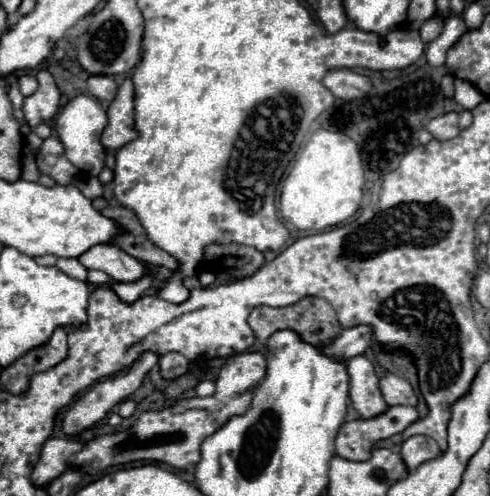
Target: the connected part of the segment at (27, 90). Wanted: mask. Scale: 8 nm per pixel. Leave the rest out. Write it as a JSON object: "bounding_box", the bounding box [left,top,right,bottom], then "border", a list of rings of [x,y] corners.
{"bounding_box":[19,76,37,96],"border":[[[21,76],[19,78],[19,90],[23,96],[31,96],[37,90],[37,80],[33,76]]]}

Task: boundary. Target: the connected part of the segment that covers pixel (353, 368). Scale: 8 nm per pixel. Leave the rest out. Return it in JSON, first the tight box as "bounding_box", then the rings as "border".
{"bounding_box":[347,356,389,418],"border":[[[355,356],[347,360],[347,372],[349,372],[349,398],[353,408],[363,418],[375,418],[383,414],[389,406],[385,404],[385,398],[379,390],[379,378],[375,374],[375,368],[369,358]]]}

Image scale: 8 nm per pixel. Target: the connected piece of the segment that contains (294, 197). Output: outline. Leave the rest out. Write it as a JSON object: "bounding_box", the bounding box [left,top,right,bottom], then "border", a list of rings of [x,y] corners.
{"bounding_box":[279,128,365,232],"border":[[[319,128],[283,182],[279,198],[281,218],[299,230],[321,232],[325,228],[337,226],[357,212],[363,196],[363,182],[365,174],[357,144],[343,132]]]}

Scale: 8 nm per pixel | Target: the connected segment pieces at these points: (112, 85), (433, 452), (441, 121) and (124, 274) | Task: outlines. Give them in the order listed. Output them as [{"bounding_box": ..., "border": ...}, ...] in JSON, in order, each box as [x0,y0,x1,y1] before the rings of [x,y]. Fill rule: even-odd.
[{"bounding_box":[87,76,117,100],"border":[[[89,76],[87,88],[97,100],[113,100],[117,94],[117,82],[113,76]]]},{"bounding_box":[401,436,441,472],"border":[[[411,436],[409,440],[403,442],[403,450],[401,450],[401,456],[411,472],[415,468],[419,468],[423,462],[437,458],[439,454],[441,454],[441,450],[439,450],[437,442],[429,436]]]},{"bounding_box":[427,112,459,140],"border":[[[449,112],[449,114],[443,114],[439,118],[433,118],[429,124],[427,124],[427,130],[433,134],[433,138],[437,140],[451,140],[453,136],[459,134],[459,128],[457,128],[457,114],[455,112]]]},{"bounding_box":[79,244,145,282],"border":[[[115,244],[93,246],[79,258],[79,262],[89,270],[93,268],[107,272],[117,282],[137,282],[145,272],[145,266],[139,260],[133,260],[133,256]]]}]

